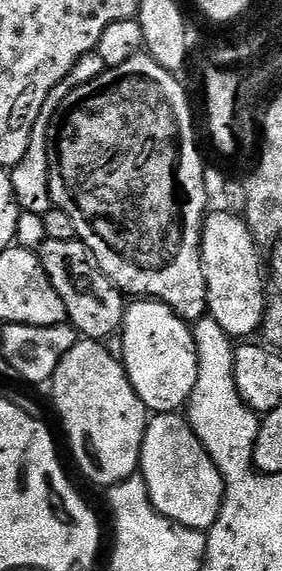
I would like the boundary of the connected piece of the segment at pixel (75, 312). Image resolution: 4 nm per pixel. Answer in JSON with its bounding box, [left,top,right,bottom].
[37,238,124,341]

